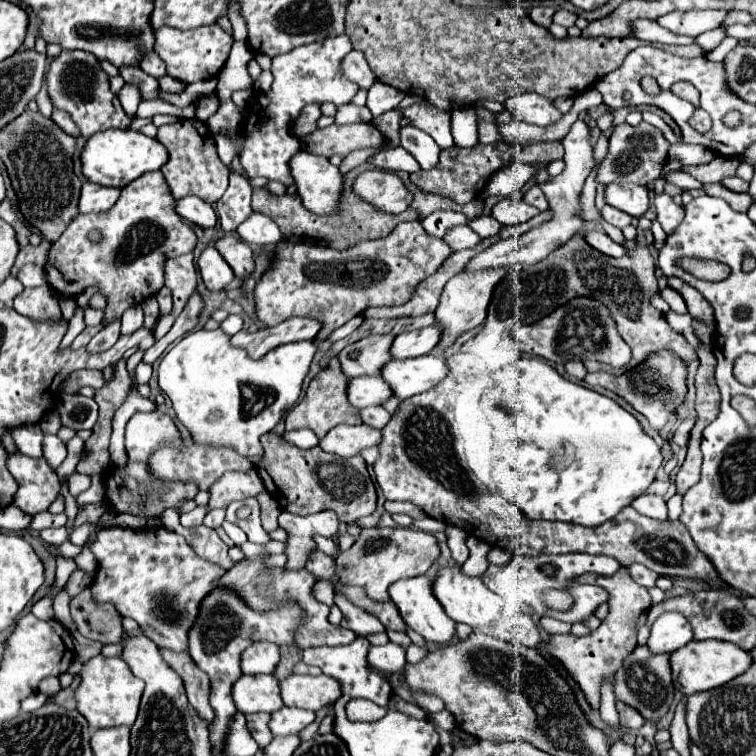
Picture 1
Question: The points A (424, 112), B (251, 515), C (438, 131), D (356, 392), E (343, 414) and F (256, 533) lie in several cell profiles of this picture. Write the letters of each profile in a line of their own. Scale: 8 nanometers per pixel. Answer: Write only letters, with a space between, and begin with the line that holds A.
A C
B F
D
E

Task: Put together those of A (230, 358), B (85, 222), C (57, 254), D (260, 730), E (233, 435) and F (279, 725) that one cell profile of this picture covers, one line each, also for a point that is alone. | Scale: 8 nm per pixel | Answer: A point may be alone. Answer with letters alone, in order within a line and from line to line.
A E
B C
D
F

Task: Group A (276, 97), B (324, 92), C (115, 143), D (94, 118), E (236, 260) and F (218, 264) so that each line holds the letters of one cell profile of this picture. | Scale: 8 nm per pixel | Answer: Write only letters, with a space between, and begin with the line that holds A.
A B
C
D
E
F

